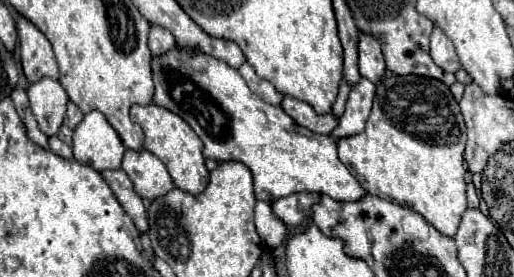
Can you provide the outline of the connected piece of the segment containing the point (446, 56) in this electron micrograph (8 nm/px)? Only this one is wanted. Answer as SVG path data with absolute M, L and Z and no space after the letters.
M433 28L433 34L431 34L431 58L445 72L457 72L461 68L453 42L439 28Z

